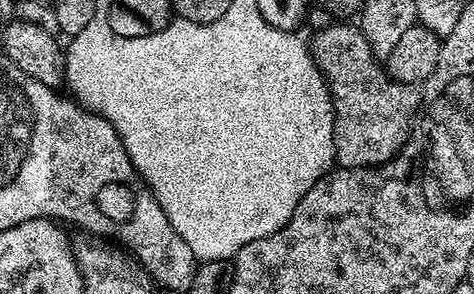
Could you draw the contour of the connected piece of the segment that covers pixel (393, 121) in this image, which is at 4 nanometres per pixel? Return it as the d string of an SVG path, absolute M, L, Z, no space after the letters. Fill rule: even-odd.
M351 22L335 23L339 24L325 25L309 40L311 57L331 91L331 105L335 111L335 164L340 168L384 165L395 160L399 147L411 136L411 119L419 108L420 85L391 80L377 63L369 43L356 25ZM366 80L375 80L371 92L367 88L359 92L359 84Z

